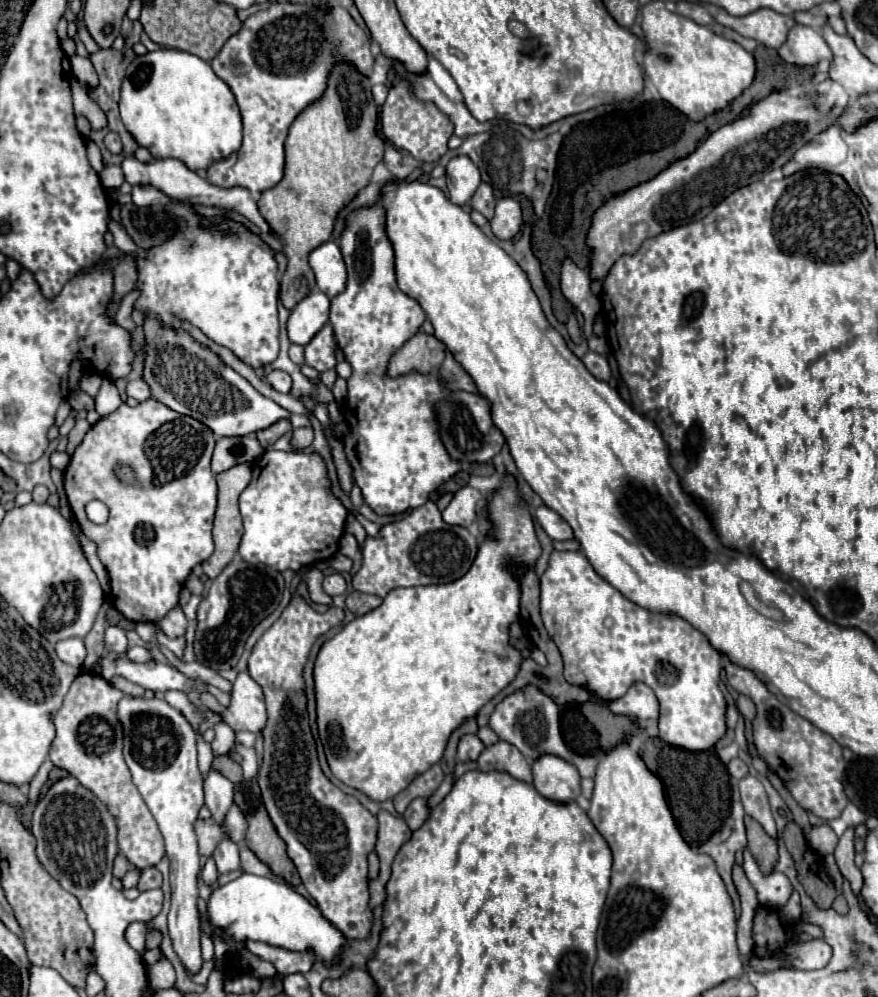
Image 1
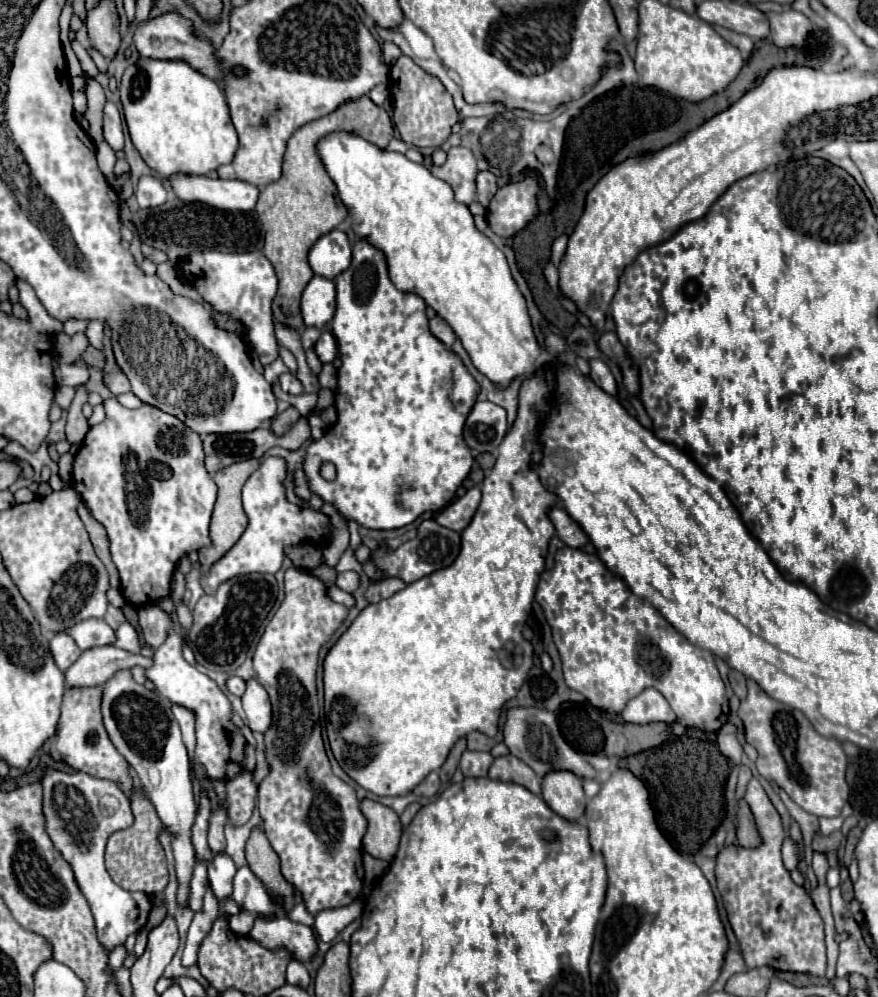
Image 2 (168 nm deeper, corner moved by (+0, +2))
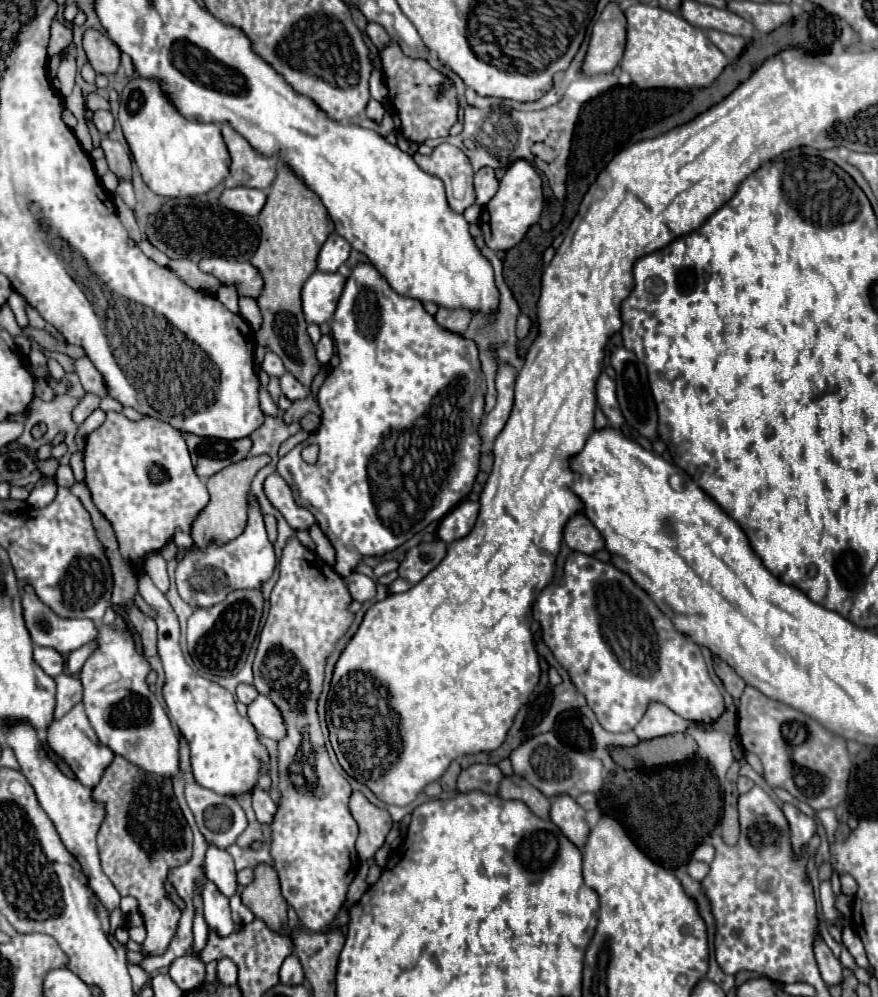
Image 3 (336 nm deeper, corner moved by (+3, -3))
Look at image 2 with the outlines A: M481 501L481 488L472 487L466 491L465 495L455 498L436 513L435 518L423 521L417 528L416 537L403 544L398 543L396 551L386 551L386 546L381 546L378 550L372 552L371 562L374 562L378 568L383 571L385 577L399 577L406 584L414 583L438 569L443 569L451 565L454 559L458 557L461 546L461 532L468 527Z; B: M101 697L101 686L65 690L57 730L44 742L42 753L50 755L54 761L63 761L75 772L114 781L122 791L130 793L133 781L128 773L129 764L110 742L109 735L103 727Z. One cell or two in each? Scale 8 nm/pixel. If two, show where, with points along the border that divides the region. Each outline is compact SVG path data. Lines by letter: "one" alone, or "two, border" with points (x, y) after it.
A: two, border (434, 519), (443, 526), (460, 533)
B: one

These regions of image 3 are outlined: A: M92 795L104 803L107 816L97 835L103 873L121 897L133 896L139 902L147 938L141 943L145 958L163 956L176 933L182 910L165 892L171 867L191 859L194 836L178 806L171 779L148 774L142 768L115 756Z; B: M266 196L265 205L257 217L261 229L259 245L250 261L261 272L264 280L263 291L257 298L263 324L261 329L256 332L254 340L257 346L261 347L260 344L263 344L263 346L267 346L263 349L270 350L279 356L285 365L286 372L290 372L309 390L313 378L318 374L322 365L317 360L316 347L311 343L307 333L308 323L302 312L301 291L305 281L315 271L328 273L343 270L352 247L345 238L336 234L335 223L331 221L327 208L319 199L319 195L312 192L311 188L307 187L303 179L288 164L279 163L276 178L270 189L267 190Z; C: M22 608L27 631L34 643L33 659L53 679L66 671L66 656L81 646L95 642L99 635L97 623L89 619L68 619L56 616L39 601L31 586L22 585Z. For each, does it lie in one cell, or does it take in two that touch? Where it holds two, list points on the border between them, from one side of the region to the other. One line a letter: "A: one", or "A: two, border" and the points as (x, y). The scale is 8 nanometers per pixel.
A: one
B: two, border (334, 231), (324, 240), (316, 255), (315, 266), (317, 269)
C: two, border (34, 645), (53, 647), (65, 657)

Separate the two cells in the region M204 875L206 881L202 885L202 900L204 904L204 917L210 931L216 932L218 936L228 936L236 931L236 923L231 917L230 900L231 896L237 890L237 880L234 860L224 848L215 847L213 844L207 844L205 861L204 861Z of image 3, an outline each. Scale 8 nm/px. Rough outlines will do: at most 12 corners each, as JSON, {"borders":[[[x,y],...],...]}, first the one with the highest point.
{"borders":[[[207,844],[203,869],[224,896],[238,887],[227,849]],[[211,880],[202,885],[204,917],[210,931],[236,931],[230,900]]]}

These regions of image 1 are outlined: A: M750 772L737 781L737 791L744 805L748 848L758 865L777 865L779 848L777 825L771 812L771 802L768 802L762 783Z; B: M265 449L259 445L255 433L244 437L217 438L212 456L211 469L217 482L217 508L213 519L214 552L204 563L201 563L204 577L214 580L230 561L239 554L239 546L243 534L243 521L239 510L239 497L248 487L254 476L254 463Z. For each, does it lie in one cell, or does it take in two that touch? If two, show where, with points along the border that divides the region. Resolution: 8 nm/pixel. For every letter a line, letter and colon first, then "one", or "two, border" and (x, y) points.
A: two, border (746, 815), (751, 816), (776, 838)
B: two, border (252, 465), (241, 462), (215, 474)

